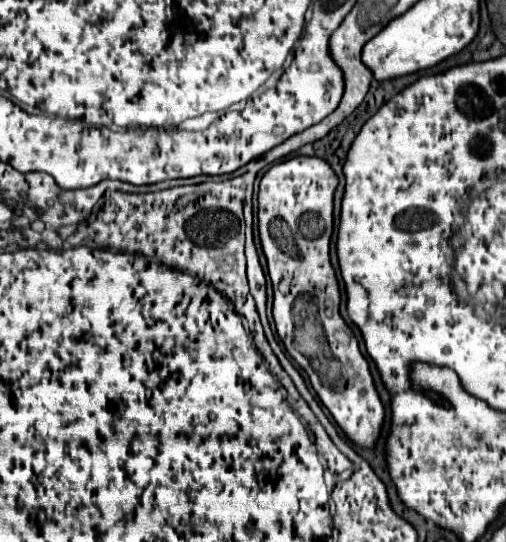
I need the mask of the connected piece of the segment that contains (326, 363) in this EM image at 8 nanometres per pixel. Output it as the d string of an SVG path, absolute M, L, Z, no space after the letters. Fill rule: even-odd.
M294 156L274 164L260 182L258 230L274 288L272 314L286 352L308 374L312 388L330 410L342 432L354 444L370 448L380 436L384 408L374 388L368 362L360 352L358 340L340 314L340 286L330 262L336 188L336 172L318 156ZM274 218L288 222L302 252L300 260L286 256L272 240L268 226Z

